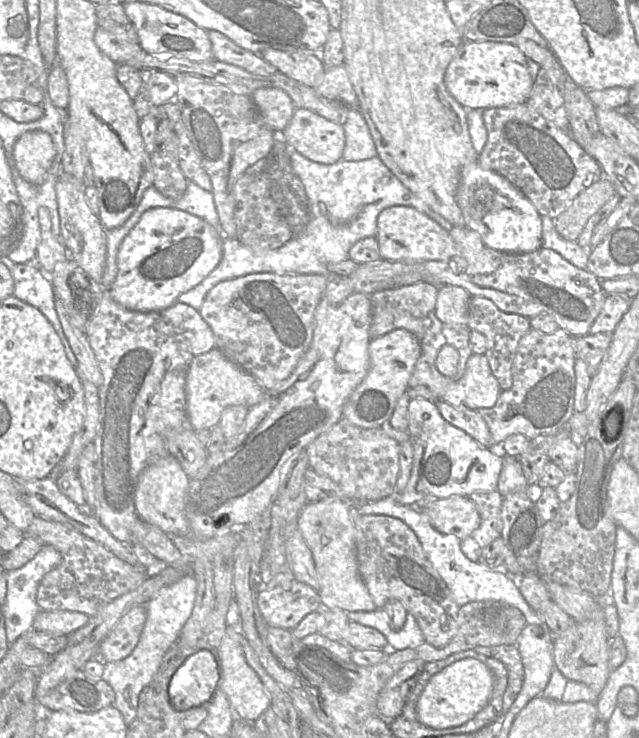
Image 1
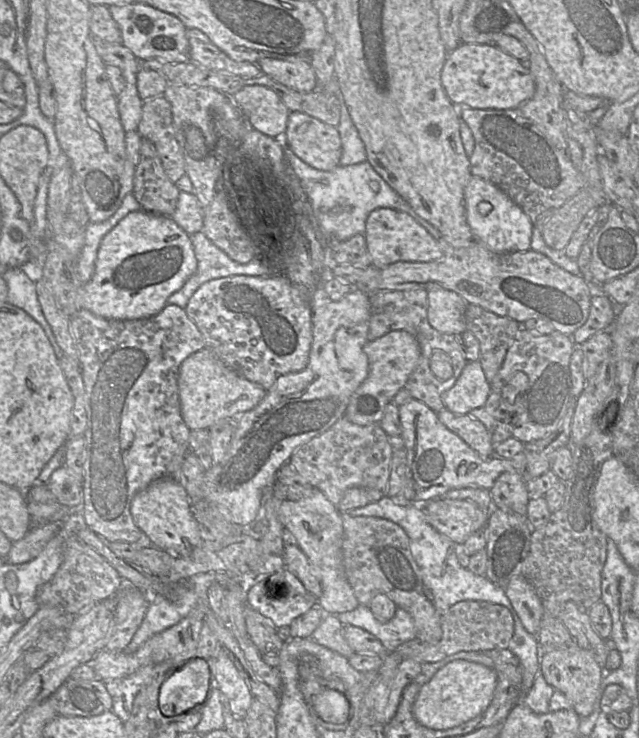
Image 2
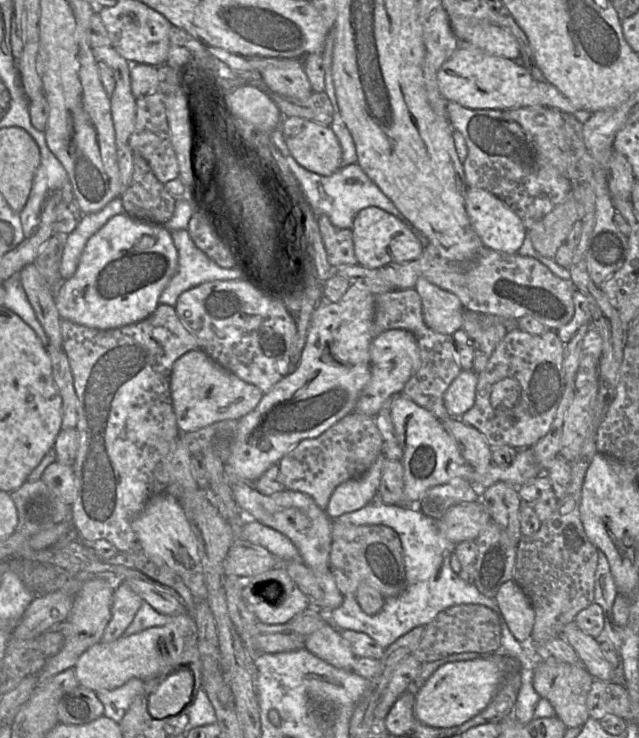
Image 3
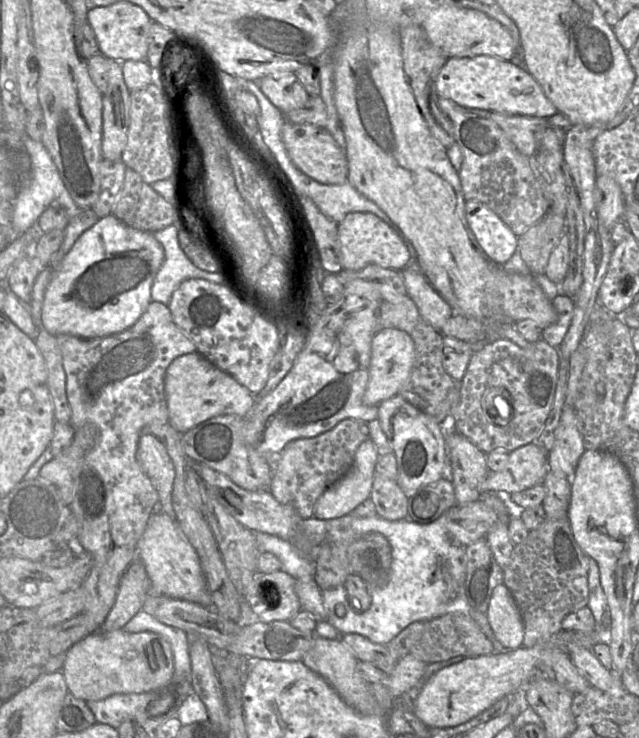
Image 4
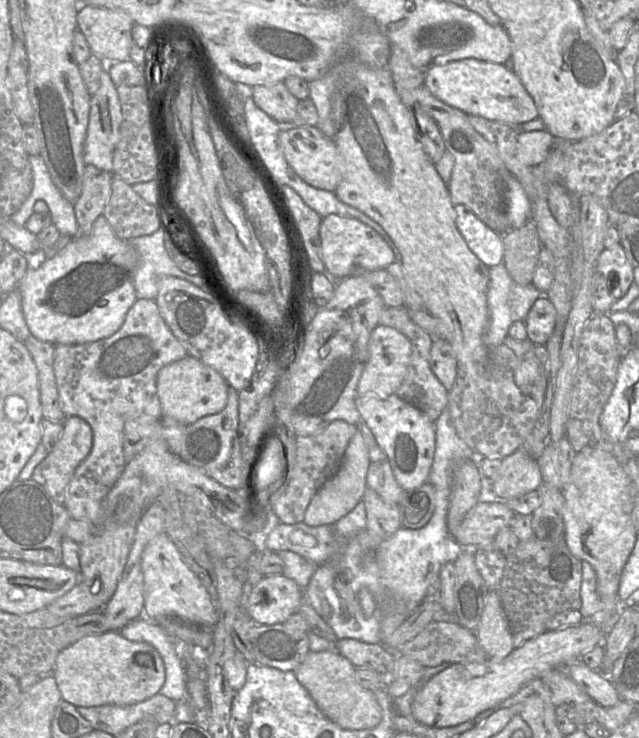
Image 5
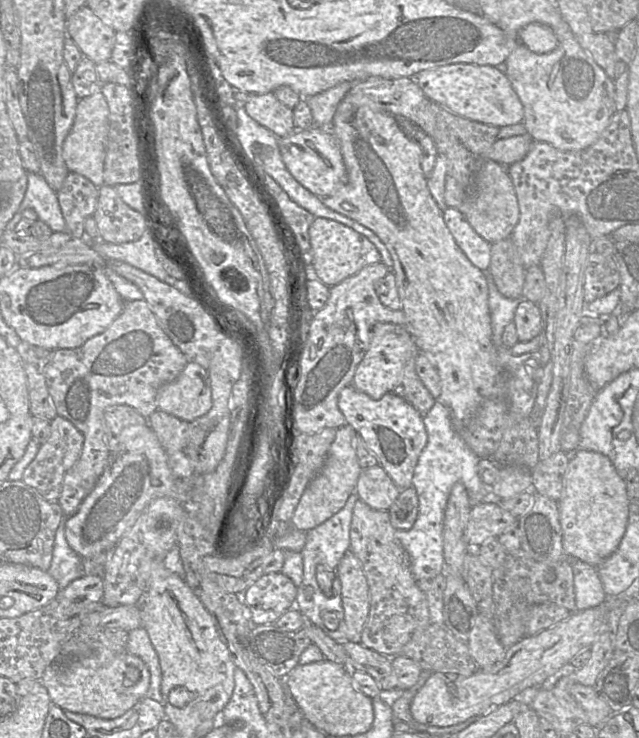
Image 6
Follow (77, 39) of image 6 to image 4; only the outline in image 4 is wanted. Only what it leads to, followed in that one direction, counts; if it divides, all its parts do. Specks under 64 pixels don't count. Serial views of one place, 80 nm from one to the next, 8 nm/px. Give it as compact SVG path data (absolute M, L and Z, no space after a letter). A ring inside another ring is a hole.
M118 1L106 7L90 7L86 22L92 27L99 53L116 61L146 61L150 47L153 21L139 6L127 1Z

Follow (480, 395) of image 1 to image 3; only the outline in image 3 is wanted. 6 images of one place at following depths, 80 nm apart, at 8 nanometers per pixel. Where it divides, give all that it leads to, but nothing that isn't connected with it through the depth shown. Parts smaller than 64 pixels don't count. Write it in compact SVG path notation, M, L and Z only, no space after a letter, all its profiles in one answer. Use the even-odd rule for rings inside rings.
M462 371L444 393L445 407L452 417L461 417L475 403L478 373Z

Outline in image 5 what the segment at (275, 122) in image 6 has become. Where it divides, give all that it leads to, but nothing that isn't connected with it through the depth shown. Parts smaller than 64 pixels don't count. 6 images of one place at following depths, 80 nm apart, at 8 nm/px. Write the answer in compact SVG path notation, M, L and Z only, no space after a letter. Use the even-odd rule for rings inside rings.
M284 81L270 86L253 87L252 99L260 110L279 125L293 125L300 101L289 92Z

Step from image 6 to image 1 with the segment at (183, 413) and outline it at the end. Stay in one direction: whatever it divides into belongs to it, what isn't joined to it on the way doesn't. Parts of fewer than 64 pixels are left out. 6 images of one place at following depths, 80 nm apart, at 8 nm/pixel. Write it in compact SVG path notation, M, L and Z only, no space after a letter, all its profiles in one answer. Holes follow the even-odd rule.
M213 348L191 361L186 374L185 393L188 422L197 431L218 425L223 412L230 406L256 406L265 397L266 390L254 376L235 365L219 349Z

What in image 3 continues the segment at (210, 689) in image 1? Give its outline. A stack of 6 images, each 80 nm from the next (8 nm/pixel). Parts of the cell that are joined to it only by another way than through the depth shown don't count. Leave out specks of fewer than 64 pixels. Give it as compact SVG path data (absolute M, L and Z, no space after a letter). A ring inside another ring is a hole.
M178 668L166 676L148 701L149 714L163 719L181 714L194 698L194 674L189 668Z

